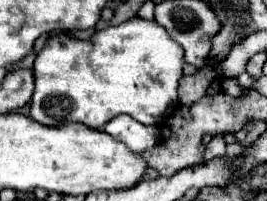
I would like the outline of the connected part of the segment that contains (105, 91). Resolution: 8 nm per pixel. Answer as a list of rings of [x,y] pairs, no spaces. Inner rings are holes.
[[[134,17],[122,25],[96,31],[90,39],[72,39],[66,35],[54,35],[46,47],[38,53],[34,61],[34,79],[36,89],[30,103],[30,117],[42,125],[62,125],[64,123],[84,123],[92,129],[104,127],[110,119],[120,113],[126,113],[140,121],[142,125],[158,127],[166,121],[174,107],[178,107],[178,87],[184,65],[182,47],[172,41],[162,25],[156,21],[146,21]]]

